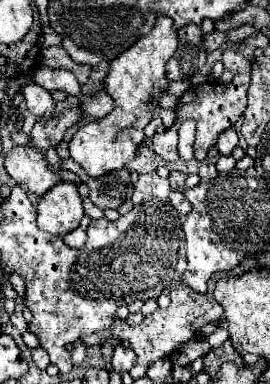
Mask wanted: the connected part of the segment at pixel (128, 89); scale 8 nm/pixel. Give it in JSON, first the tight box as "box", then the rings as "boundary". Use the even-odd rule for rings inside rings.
{"box":[69,16,177,178],"boundary":[[[159,16],[149,36],[141,38],[135,46],[131,46],[127,52],[123,52],[119,58],[111,62],[103,86],[105,92],[115,102],[113,110],[109,112],[107,118],[81,126],[69,142],[71,158],[79,162],[89,176],[99,178],[111,170],[123,168],[129,160],[135,158],[139,144],[145,140],[143,128],[153,118],[157,100],[169,88],[169,80],[165,76],[165,64],[175,54],[175,50],[177,50],[177,32],[173,30],[173,22],[169,16]]]}

